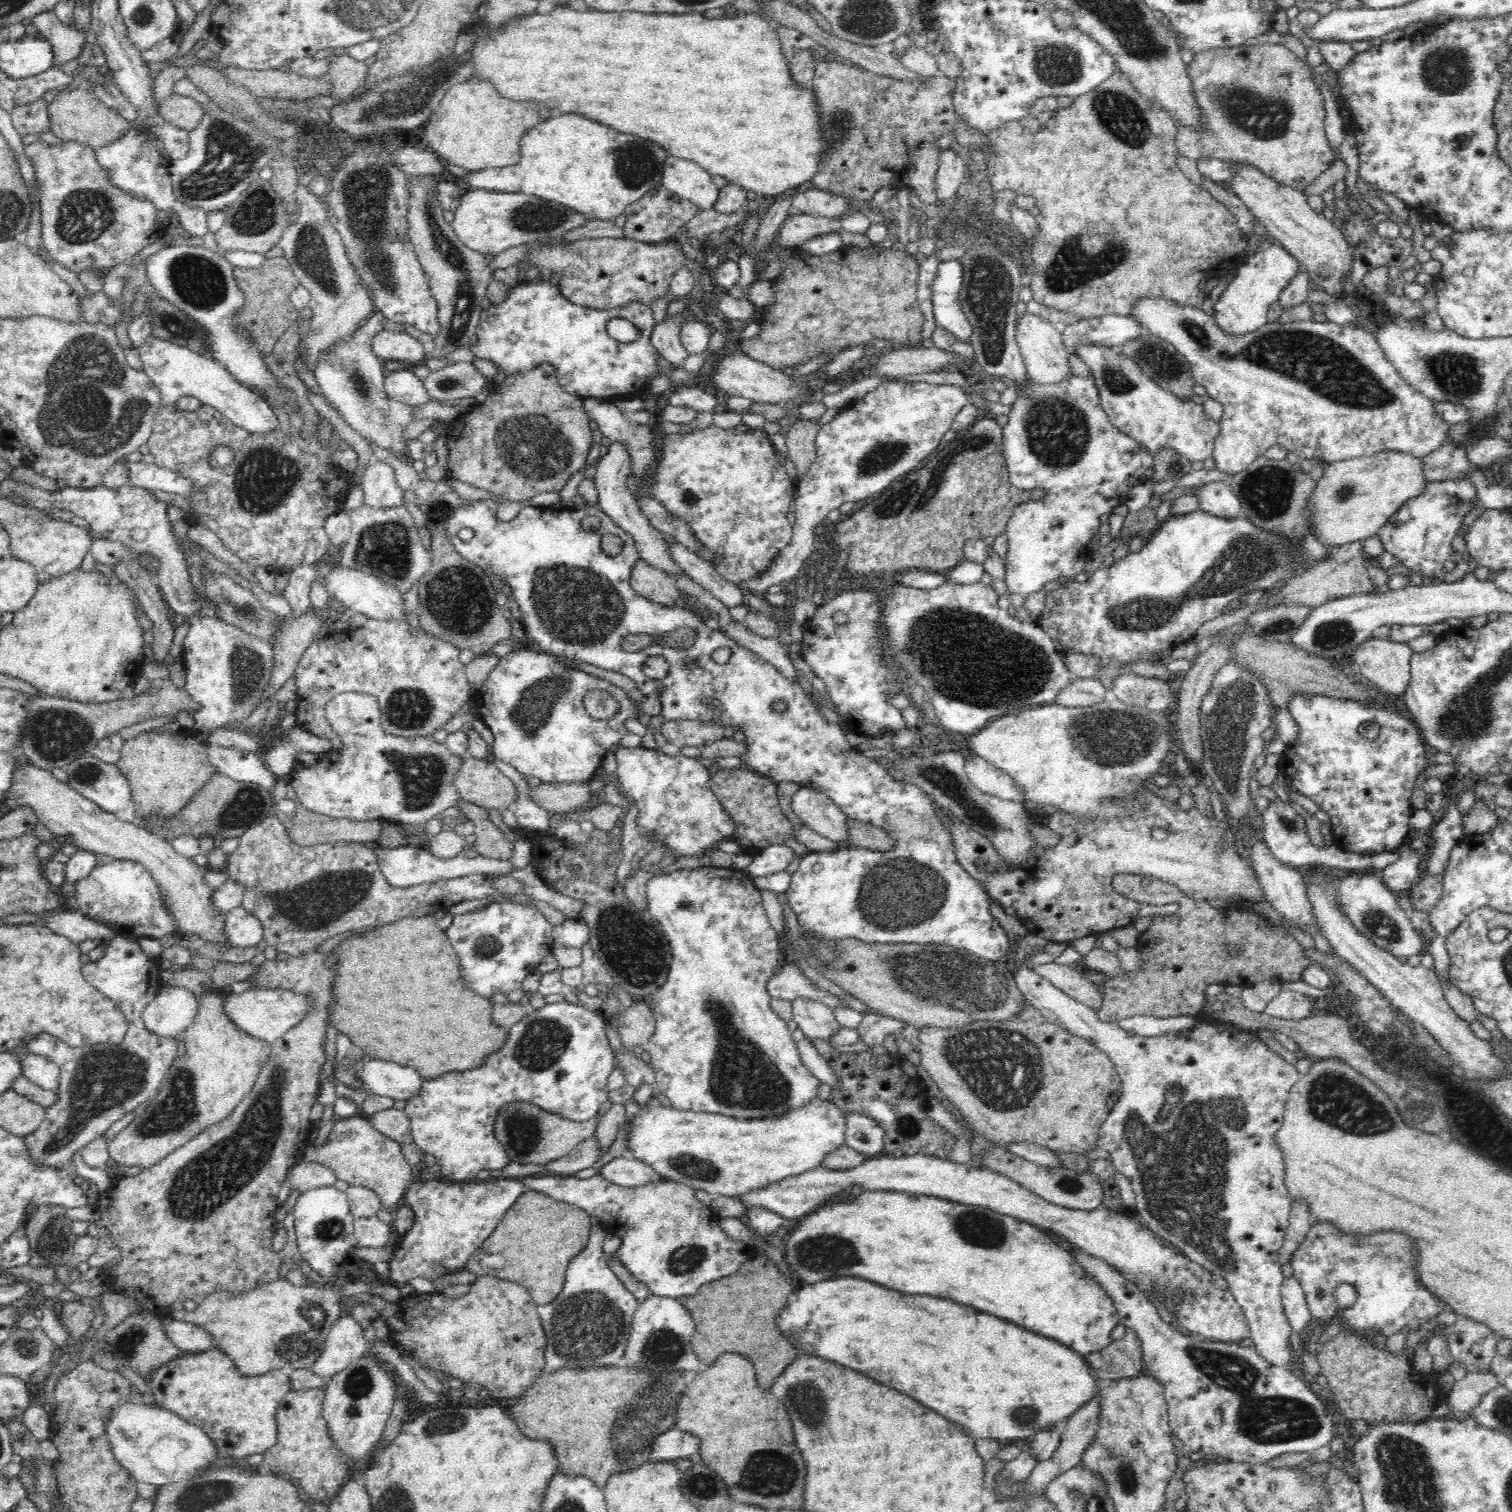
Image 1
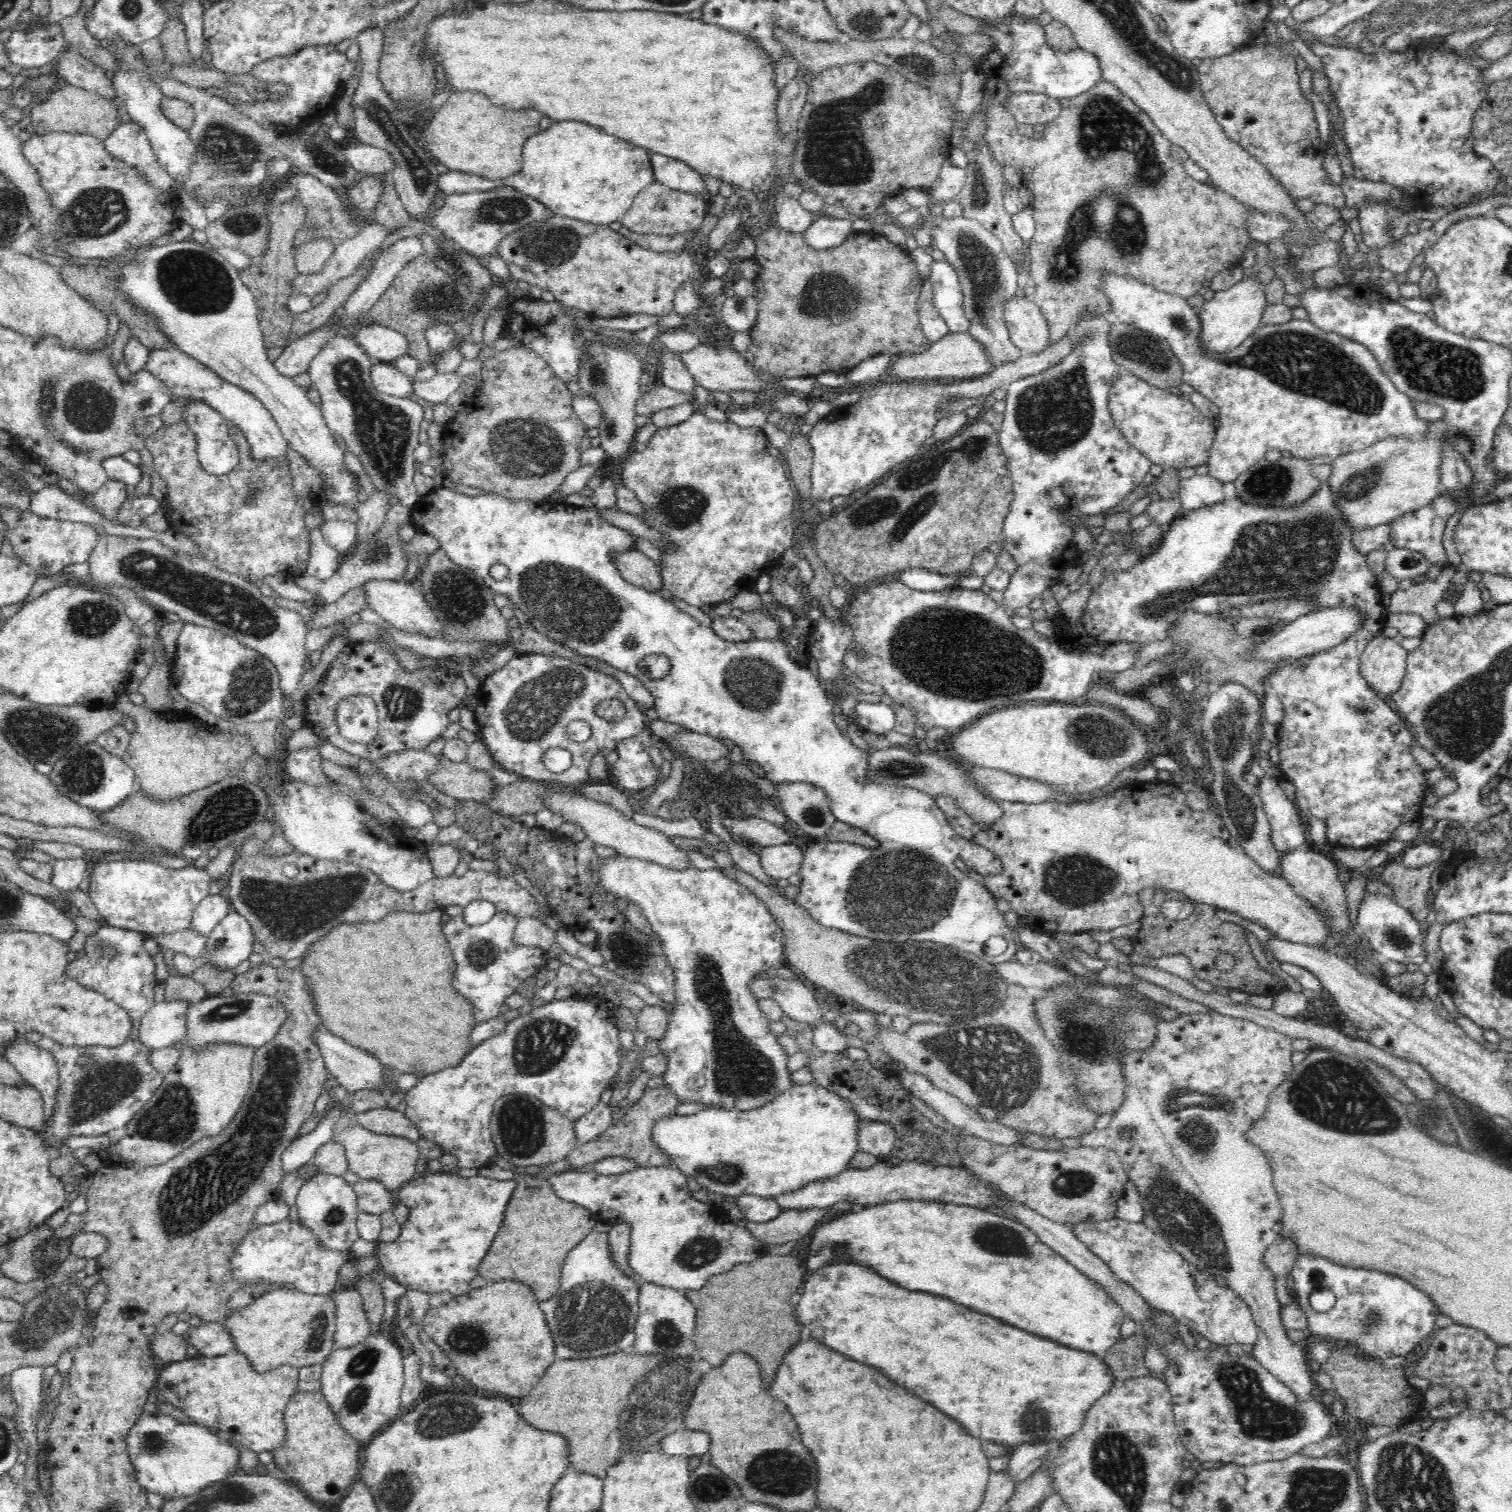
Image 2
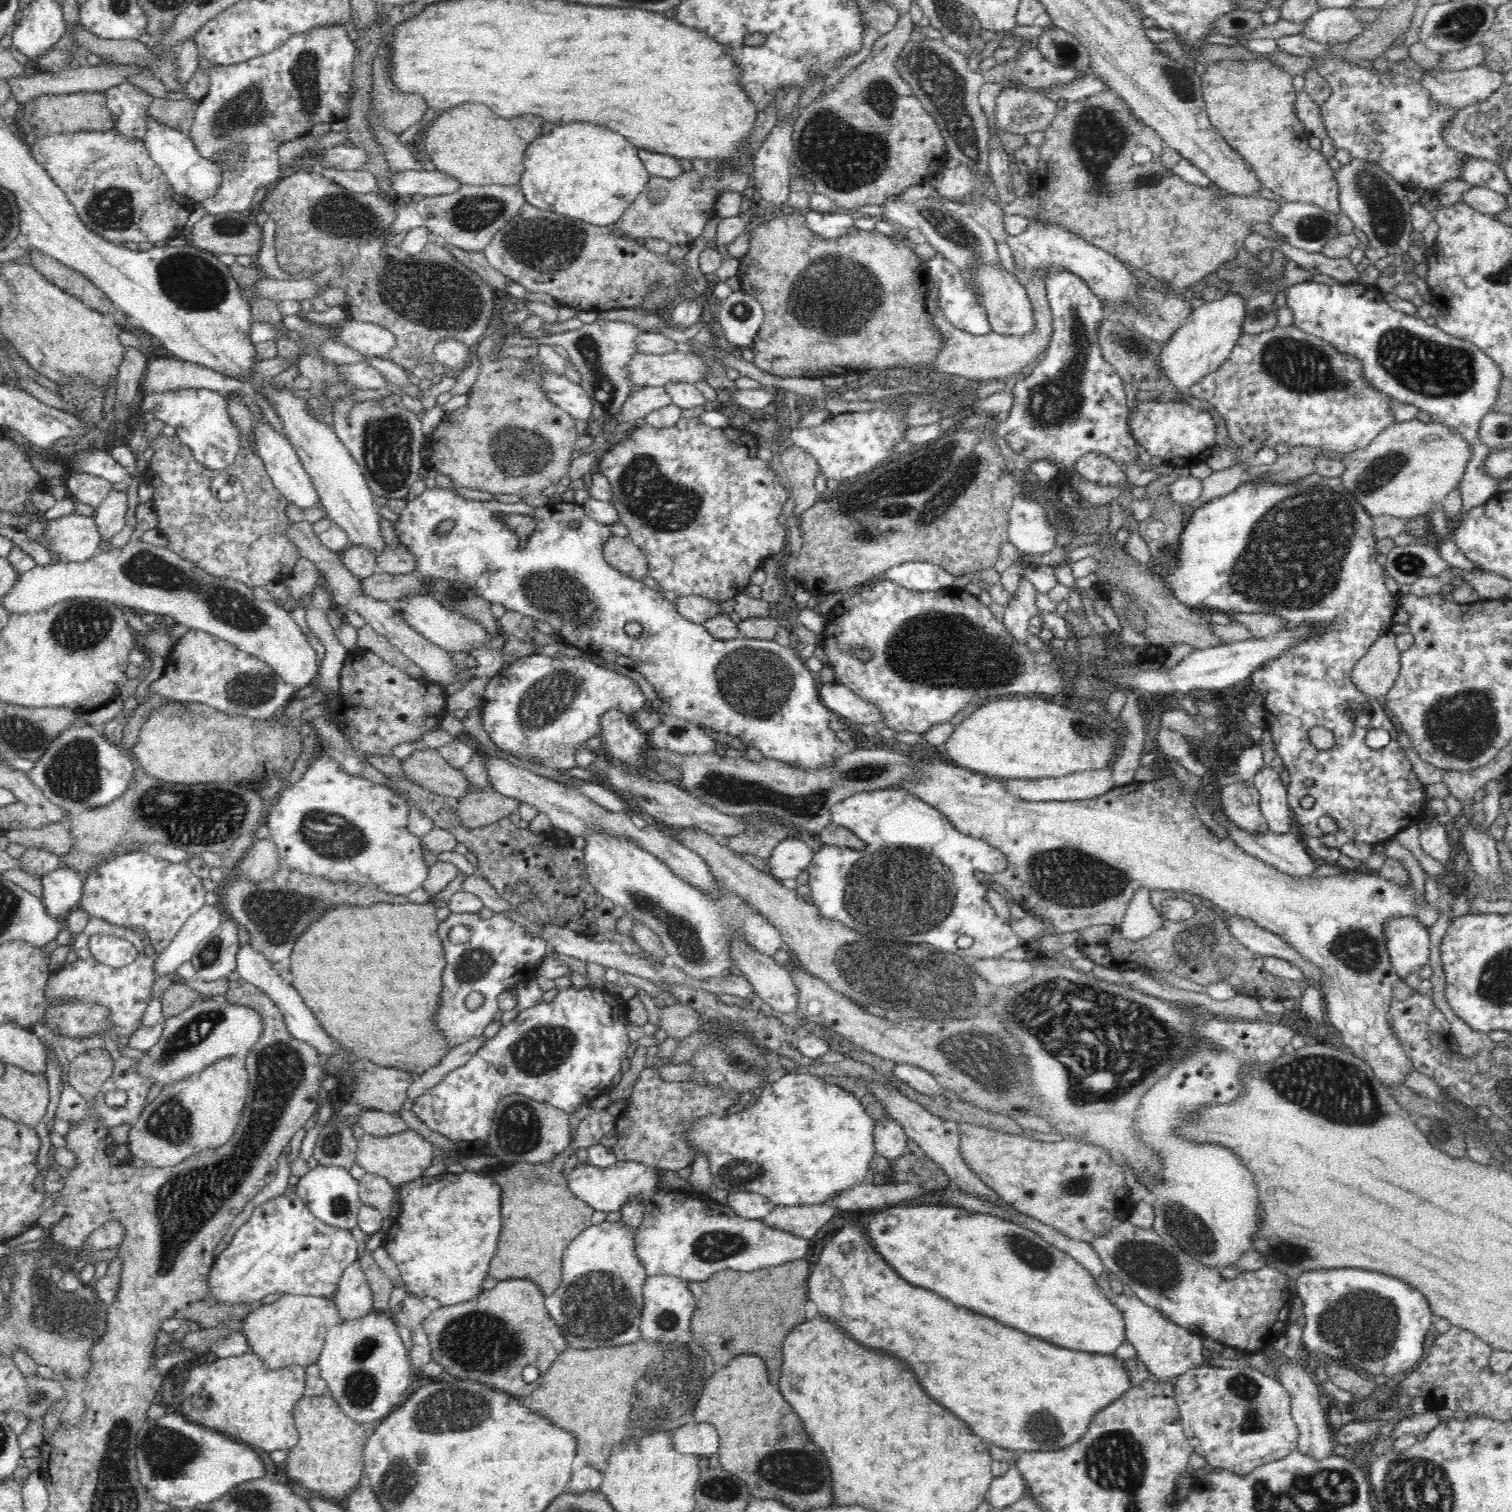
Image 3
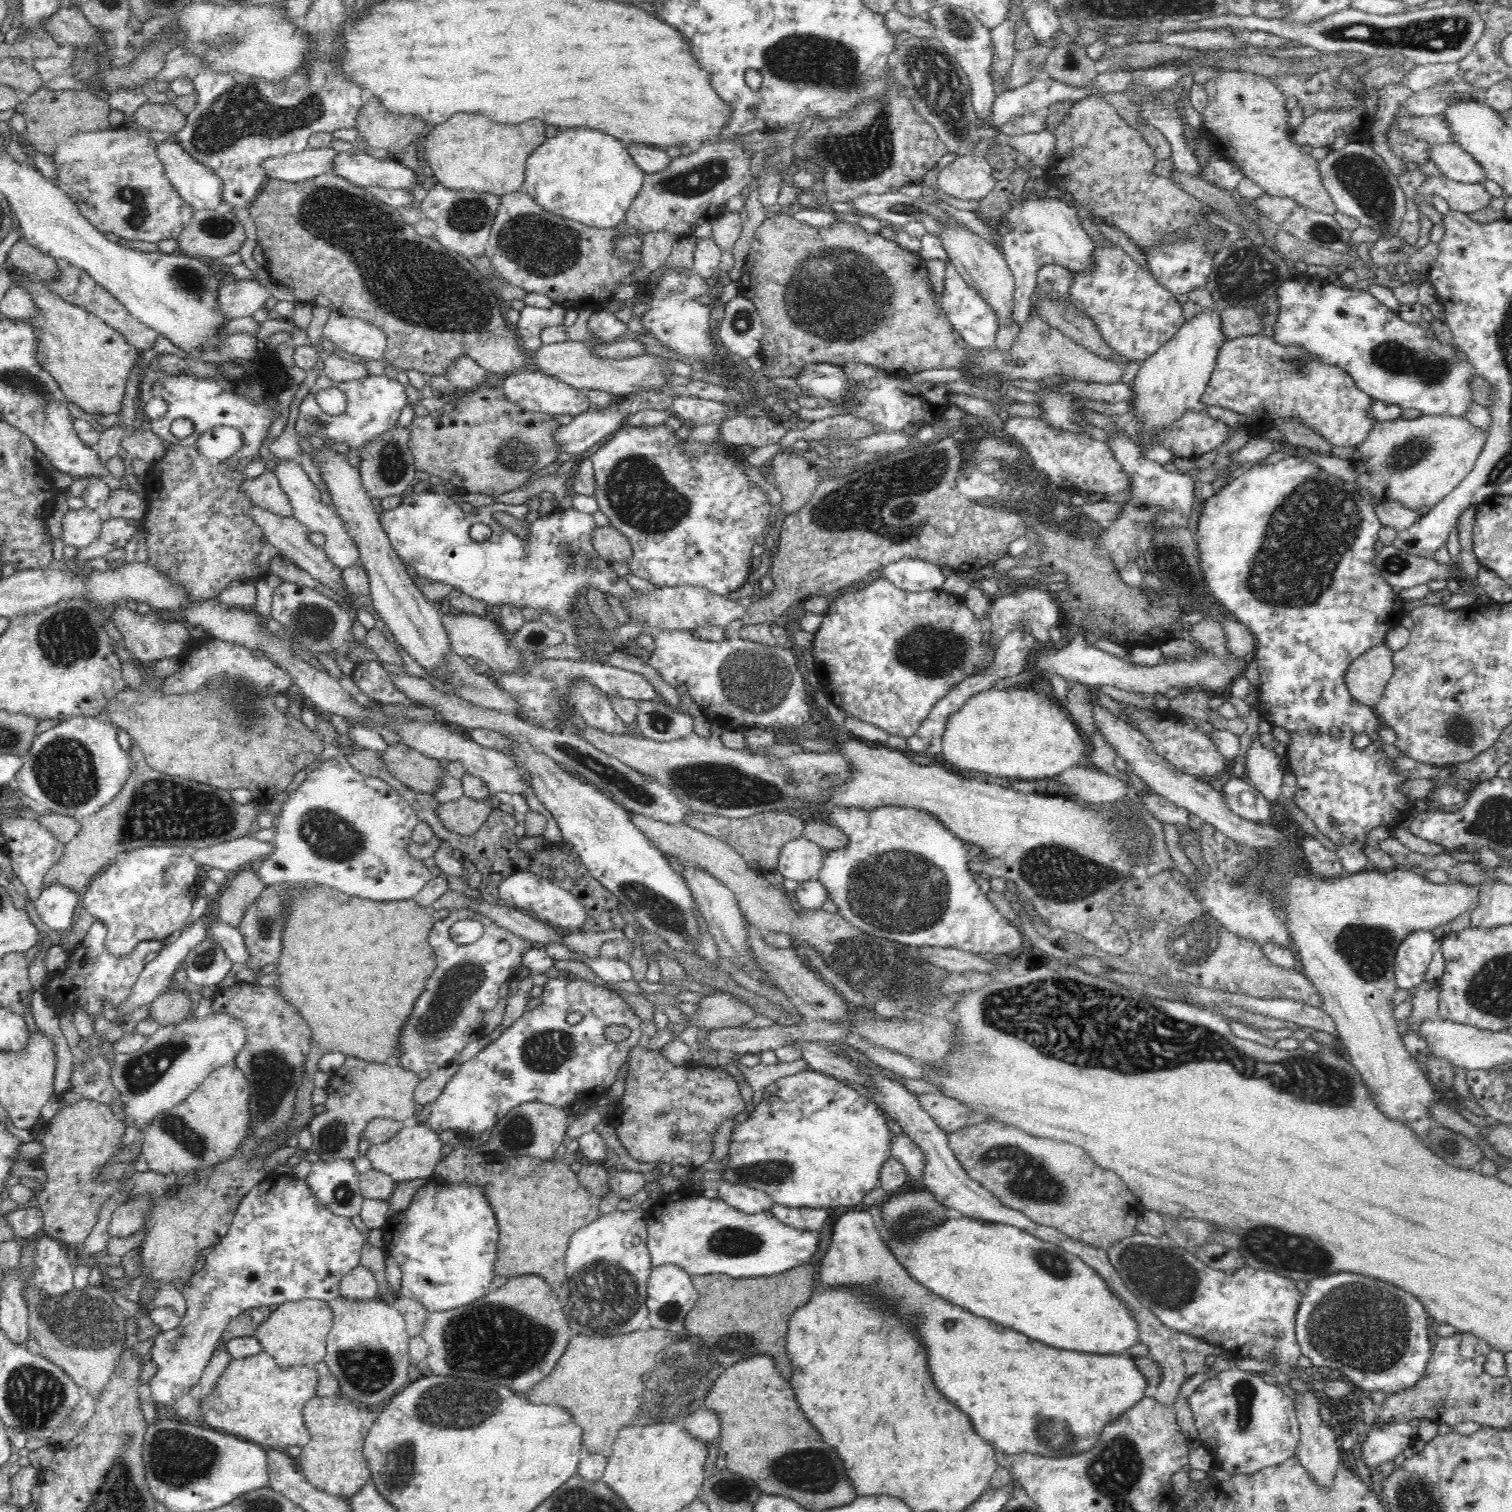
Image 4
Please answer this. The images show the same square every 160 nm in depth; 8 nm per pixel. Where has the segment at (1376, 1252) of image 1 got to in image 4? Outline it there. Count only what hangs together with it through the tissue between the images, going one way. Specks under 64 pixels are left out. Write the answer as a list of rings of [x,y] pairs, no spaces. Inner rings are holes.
[[[1338,1272],[1332,1276],[1319,1276],[1318,1278],[1308,1281],[1307,1291],[1303,1295],[1295,1315],[1295,1335],[1297,1343],[1300,1345],[1301,1354],[1307,1356],[1312,1364],[1316,1367],[1328,1367],[1334,1371],[1344,1374],[1359,1389],[1364,1392],[1374,1392],[1374,1390],[1382,1390],[1387,1396],[1396,1394],[1400,1390],[1414,1388],[1414,1384],[1420,1382],[1420,1378],[1424,1376],[1426,1363],[1431,1355],[1432,1346],[1428,1341],[1428,1314],[1422,1306],[1422,1302],[1412,1296],[1410,1292],[1404,1292],[1402,1288],[1394,1288],[1394,1284],[1390,1282],[1382,1282],[1378,1278],[1370,1278],[1370,1276],[1362,1276],[1362,1274],[1354,1274],[1354,1272]]]

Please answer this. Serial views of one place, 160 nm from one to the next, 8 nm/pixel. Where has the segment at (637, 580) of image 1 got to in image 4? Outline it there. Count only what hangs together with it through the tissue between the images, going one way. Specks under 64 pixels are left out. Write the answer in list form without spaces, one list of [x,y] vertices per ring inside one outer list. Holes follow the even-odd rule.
[[[611,525],[598,526],[594,534],[595,550],[597,554],[610,563],[628,565],[635,556],[632,544],[619,530]]]

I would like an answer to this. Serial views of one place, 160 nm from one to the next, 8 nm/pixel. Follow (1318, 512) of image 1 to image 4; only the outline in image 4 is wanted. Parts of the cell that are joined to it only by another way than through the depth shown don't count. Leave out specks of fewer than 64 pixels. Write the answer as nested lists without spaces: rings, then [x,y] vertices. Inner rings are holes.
[[[1421,415],[1414,420],[1398,418],[1379,423],[1367,440],[1358,446],[1351,460],[1356,470],[1356,488],[1370,494],[1374,506],[1396,502],[1414,512],[1418,512],[1420,508],[1434,508],[1472,472],[1484,448],[1484,442],[1484,433],[1462,417]]]

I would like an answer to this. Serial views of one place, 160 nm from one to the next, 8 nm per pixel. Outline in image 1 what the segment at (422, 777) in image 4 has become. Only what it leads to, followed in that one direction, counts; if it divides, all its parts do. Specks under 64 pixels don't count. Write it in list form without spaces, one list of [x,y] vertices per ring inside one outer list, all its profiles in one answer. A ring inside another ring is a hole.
[[[491,757],[468,758],[455,784],[464,800],[487,810],[513,808],[519,798],[516,784],[494,765]]]

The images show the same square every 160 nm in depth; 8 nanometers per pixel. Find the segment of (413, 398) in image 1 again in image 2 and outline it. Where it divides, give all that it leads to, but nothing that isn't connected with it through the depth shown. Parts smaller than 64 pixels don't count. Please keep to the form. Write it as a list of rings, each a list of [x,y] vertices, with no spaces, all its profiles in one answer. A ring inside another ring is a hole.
[[[374,362],[372,381],[378,390],[390,396],[410,398],[417,393],[415,379],[399,371],[393,363]]]

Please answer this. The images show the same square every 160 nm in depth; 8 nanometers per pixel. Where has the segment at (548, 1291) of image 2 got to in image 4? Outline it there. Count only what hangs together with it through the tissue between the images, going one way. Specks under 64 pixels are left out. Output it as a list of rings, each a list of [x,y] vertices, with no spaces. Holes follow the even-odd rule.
[[[458,1143],[436,1167],[436,1177],[486,1187],[486,1194],[492,1200],[492,1208],[500,1220],[495,1274],[508,1279],[532,1274],[545,1280],[548,1286],[554,1284],[554,1290],[560,1288],[560,1284],[566,1280],[564,1252],[568,1248],[570,1236],[580,1226],[588,1226],[600,1215],[600,1200],[587,1194],[585,1188],[580,1186],[577,1174],[570,1170],[568,1163],[559,1157],[548,1160],[531,1156],[506,1158],[497,1152],[476,1152]],[[534,1194],[538,1194],[538,1198]],[[538,1220],[542,1220],[542,1226],[538,1226]]]

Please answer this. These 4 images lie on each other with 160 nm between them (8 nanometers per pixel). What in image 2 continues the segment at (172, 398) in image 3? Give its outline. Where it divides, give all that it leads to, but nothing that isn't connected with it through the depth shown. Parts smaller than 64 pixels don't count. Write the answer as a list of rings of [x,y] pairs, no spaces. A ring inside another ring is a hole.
[[[192,398],[188,399],[192,401],[192,404],[190,404],[190,409],[185,413],[184,420],[189,422],[193,432],[197,434],[197,440],[199,440],[197,456],[200,464],[206,472],[212,475],[220,476],[232,472],[239,464],[240,454],[237,445],[230,437],[230,424],[218,412],[208,407],[206,403],[193,400]]]

